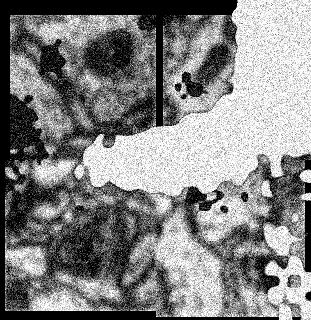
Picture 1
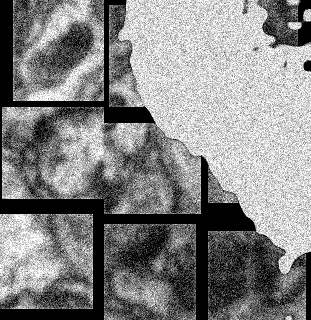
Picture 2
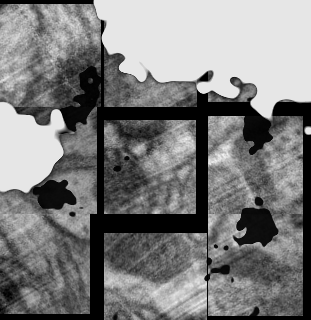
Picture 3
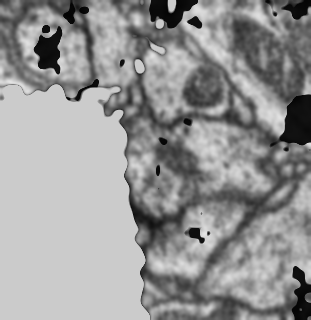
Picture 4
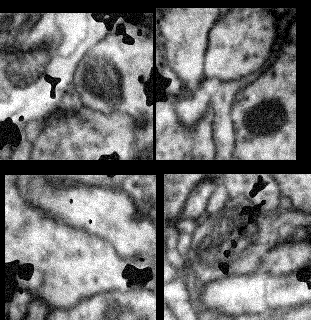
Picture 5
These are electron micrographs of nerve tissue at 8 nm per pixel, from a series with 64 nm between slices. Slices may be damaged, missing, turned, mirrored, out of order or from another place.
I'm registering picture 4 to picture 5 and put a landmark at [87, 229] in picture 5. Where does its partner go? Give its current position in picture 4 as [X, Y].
[234, 230]

